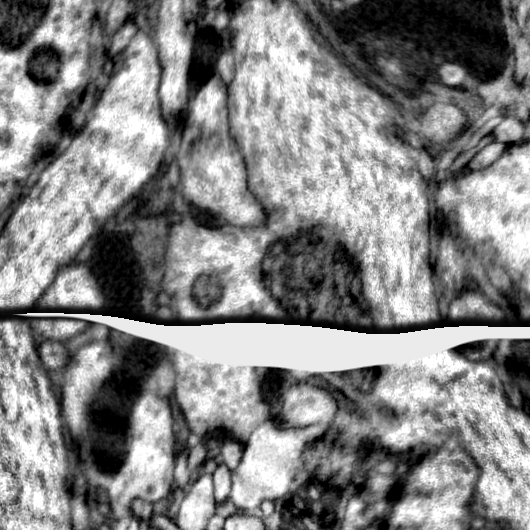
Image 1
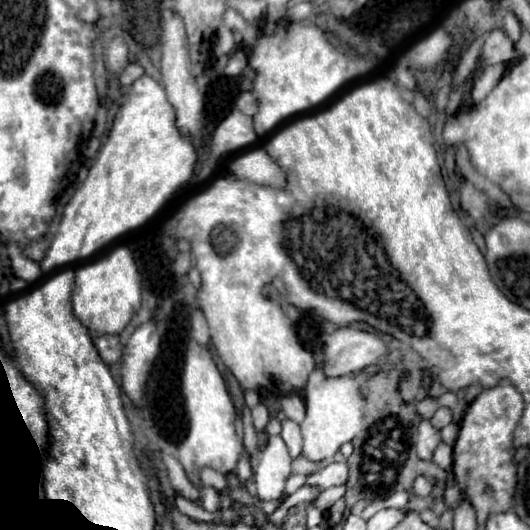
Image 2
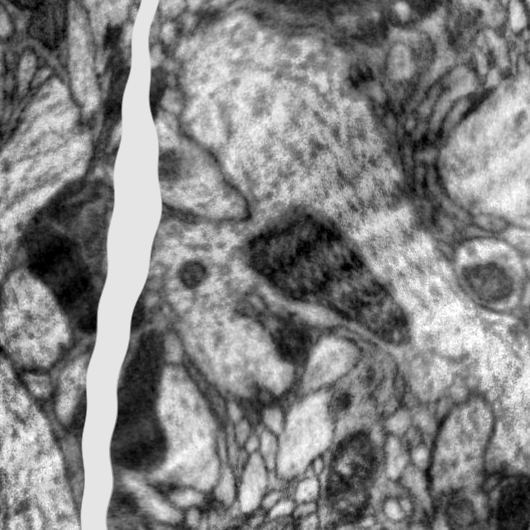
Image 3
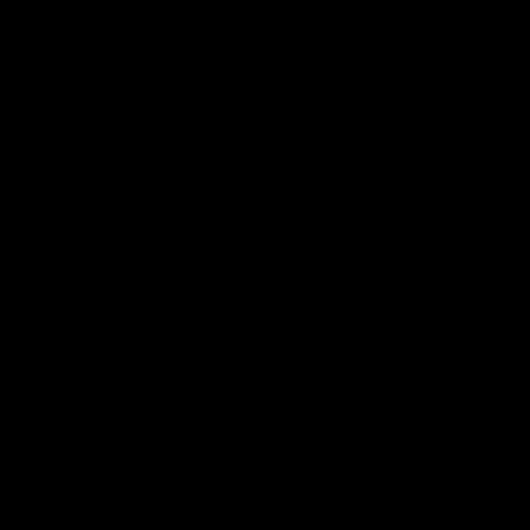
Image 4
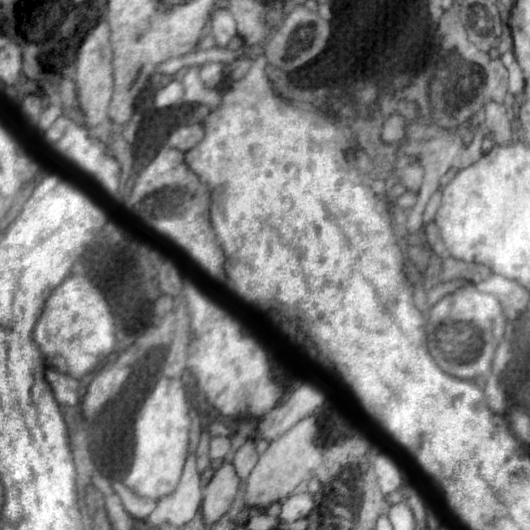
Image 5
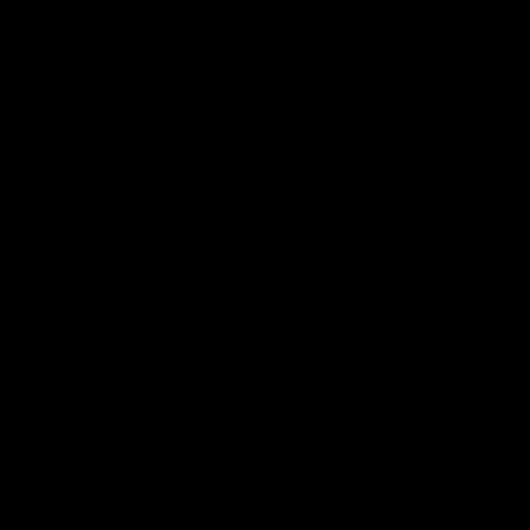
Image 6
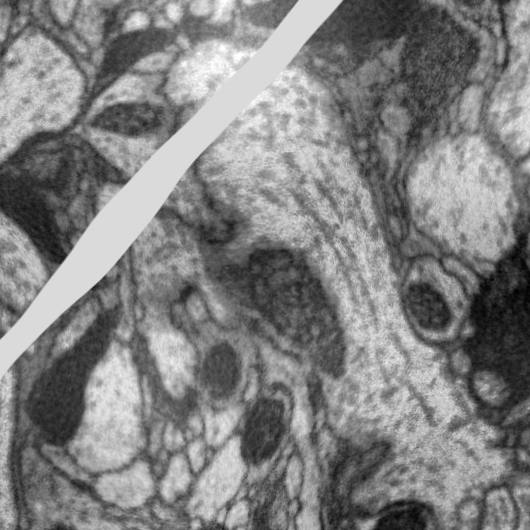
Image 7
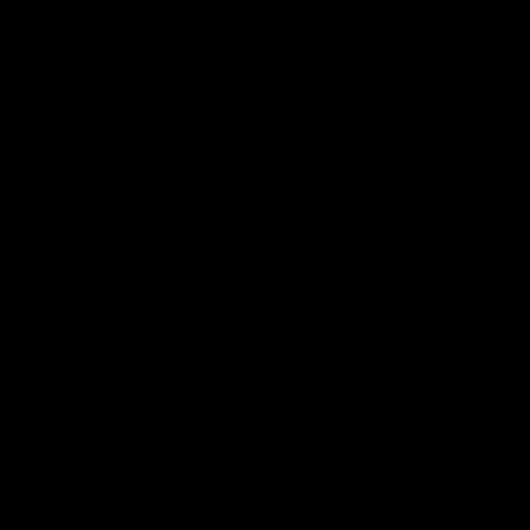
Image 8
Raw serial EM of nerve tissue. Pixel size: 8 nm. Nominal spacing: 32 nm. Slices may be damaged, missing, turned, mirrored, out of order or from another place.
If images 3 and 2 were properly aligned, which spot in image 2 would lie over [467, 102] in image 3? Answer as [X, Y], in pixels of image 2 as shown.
[499, 70]

